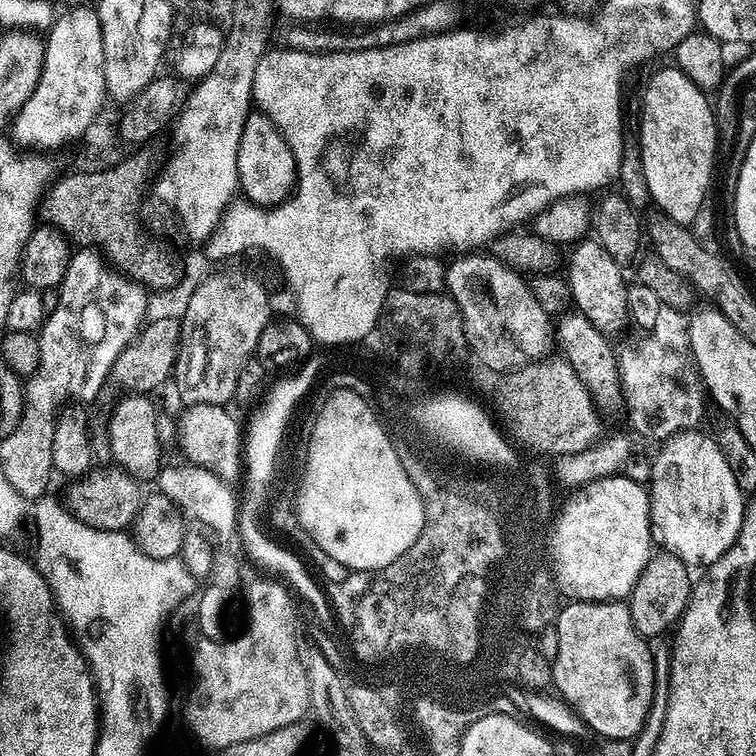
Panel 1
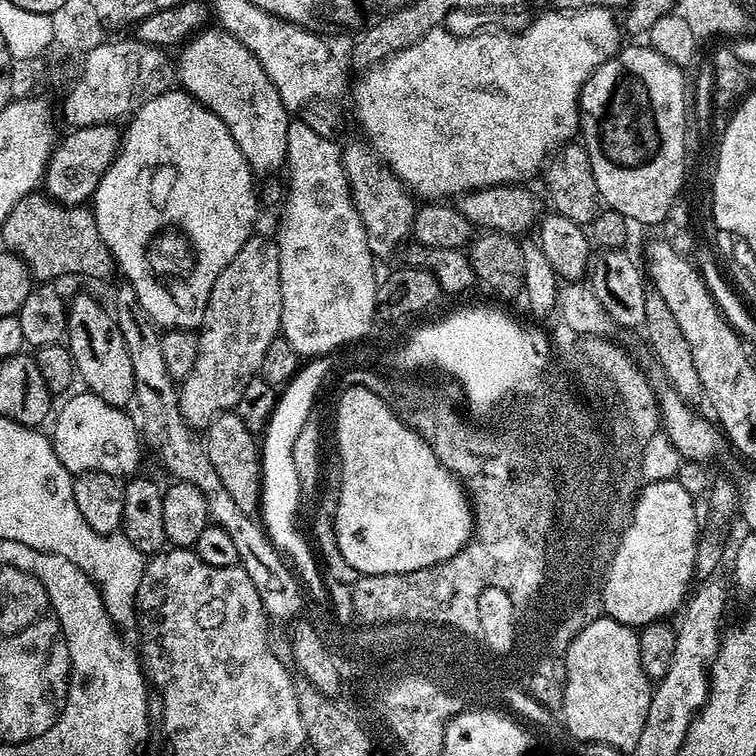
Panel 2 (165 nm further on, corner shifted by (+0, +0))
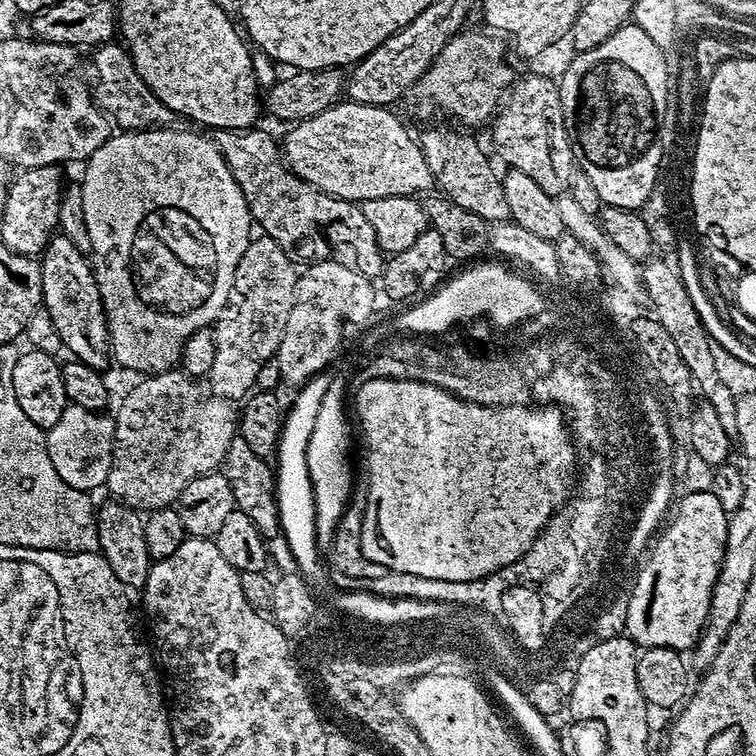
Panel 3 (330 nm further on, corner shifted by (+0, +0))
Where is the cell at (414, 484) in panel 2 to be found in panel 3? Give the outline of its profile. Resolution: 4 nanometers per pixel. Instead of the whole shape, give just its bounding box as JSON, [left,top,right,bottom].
[356,377,577,582]

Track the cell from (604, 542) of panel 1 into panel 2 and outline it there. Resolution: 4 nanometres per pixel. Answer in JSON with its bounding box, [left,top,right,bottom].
[604,478,702,626]

